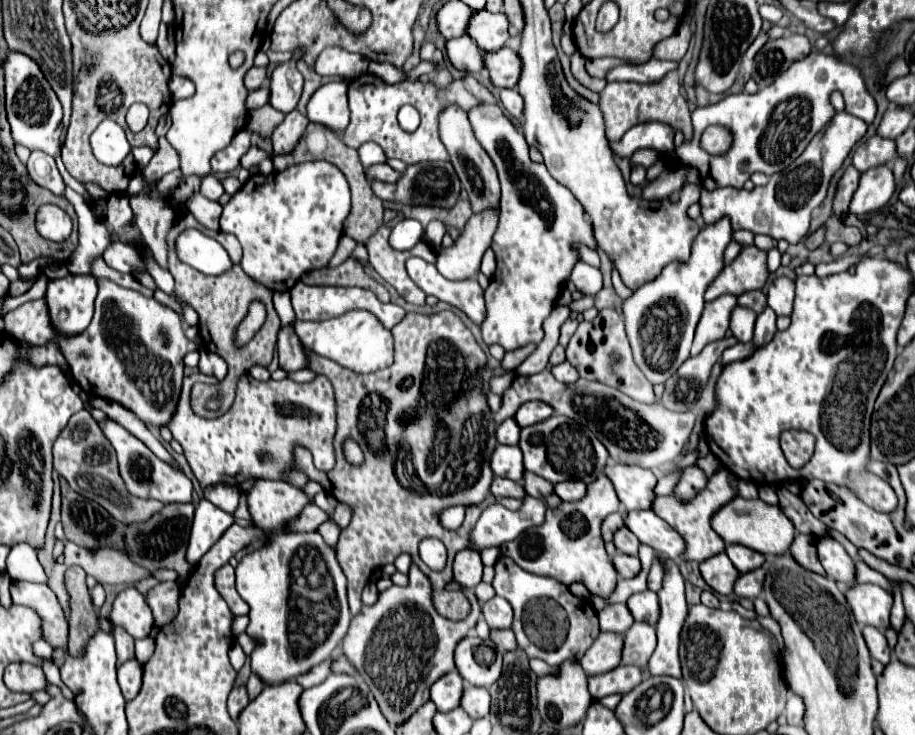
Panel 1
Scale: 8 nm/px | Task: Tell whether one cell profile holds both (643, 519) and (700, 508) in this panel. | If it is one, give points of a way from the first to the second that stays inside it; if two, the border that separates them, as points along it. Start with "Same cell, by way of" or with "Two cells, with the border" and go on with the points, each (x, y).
Two cells, with the border (651, 509), (662, 520), (665, 520), (665, 523), (672, 526), (681, 536), (681, 539), (684, 539), (686, 551), (681, 553), (681, 557)

